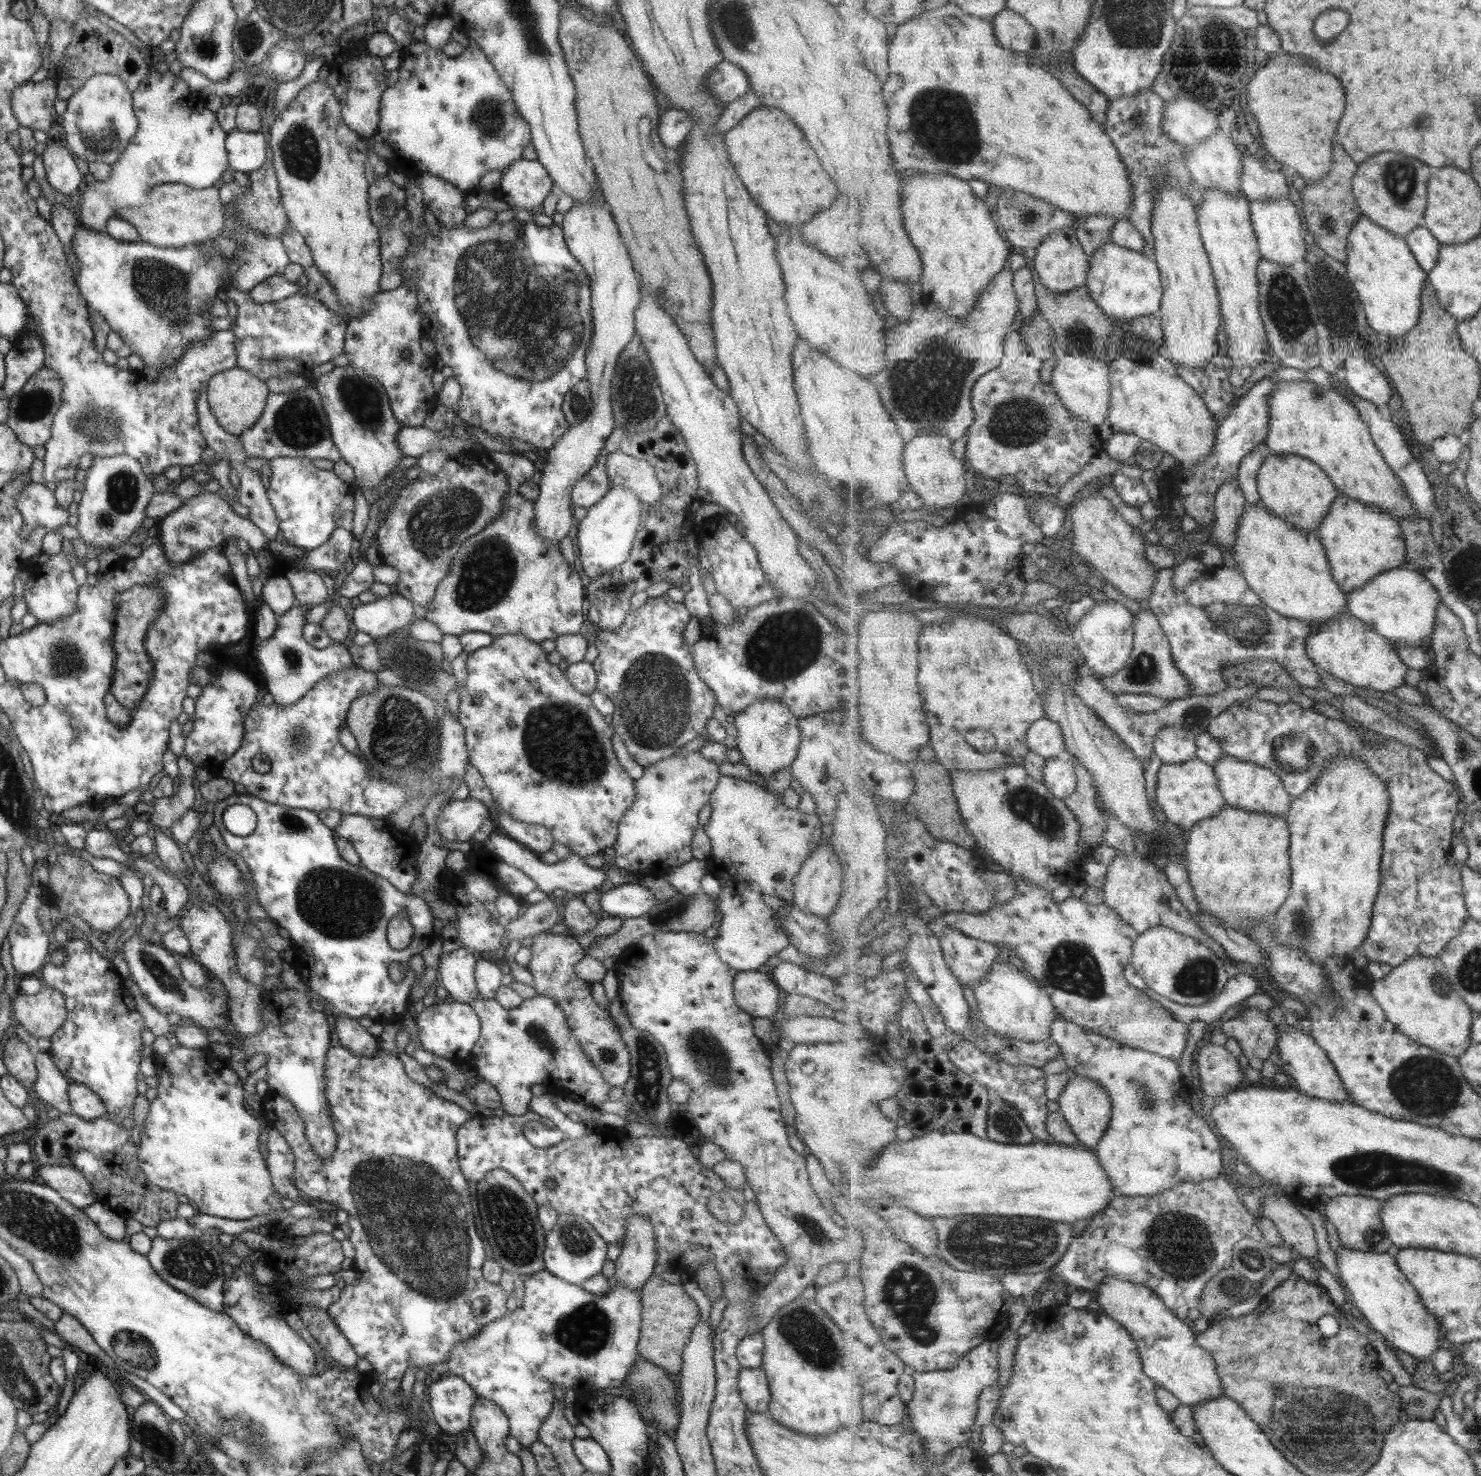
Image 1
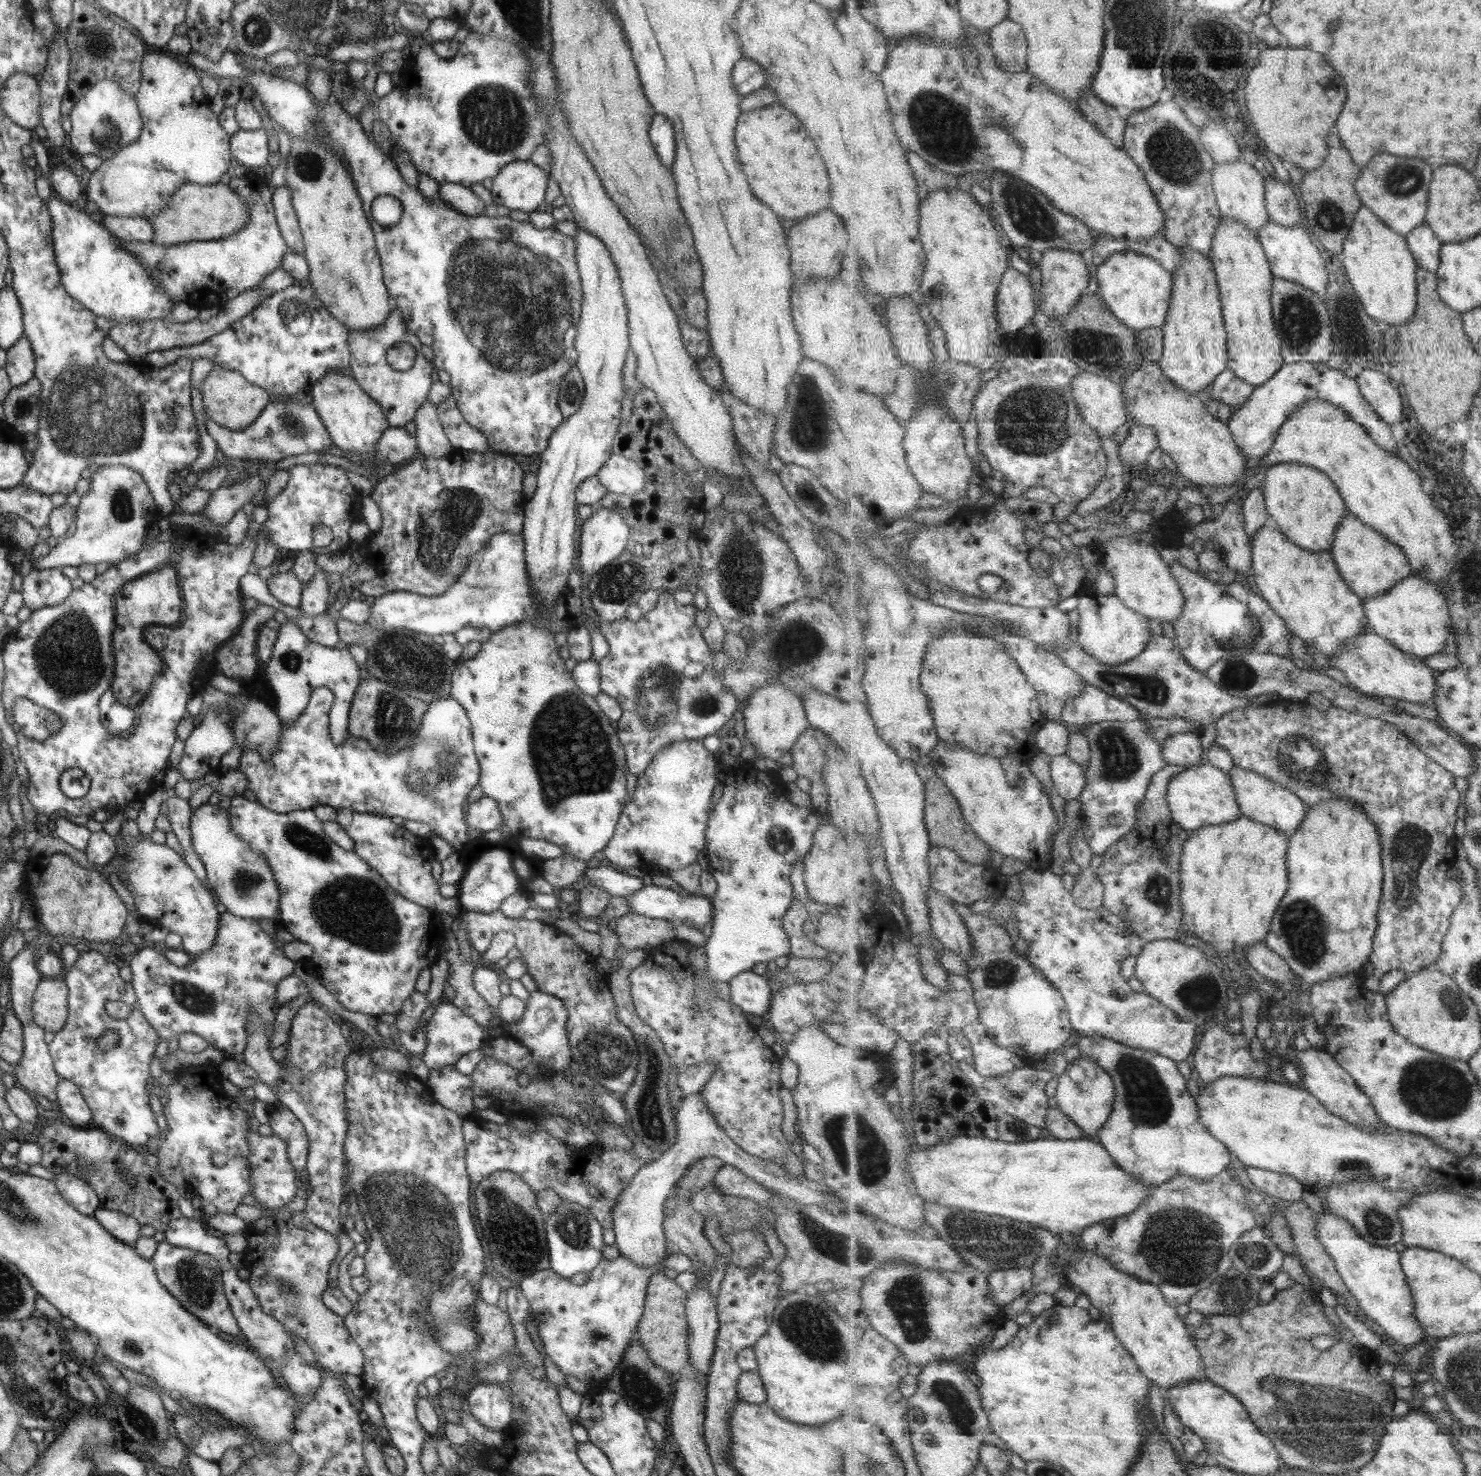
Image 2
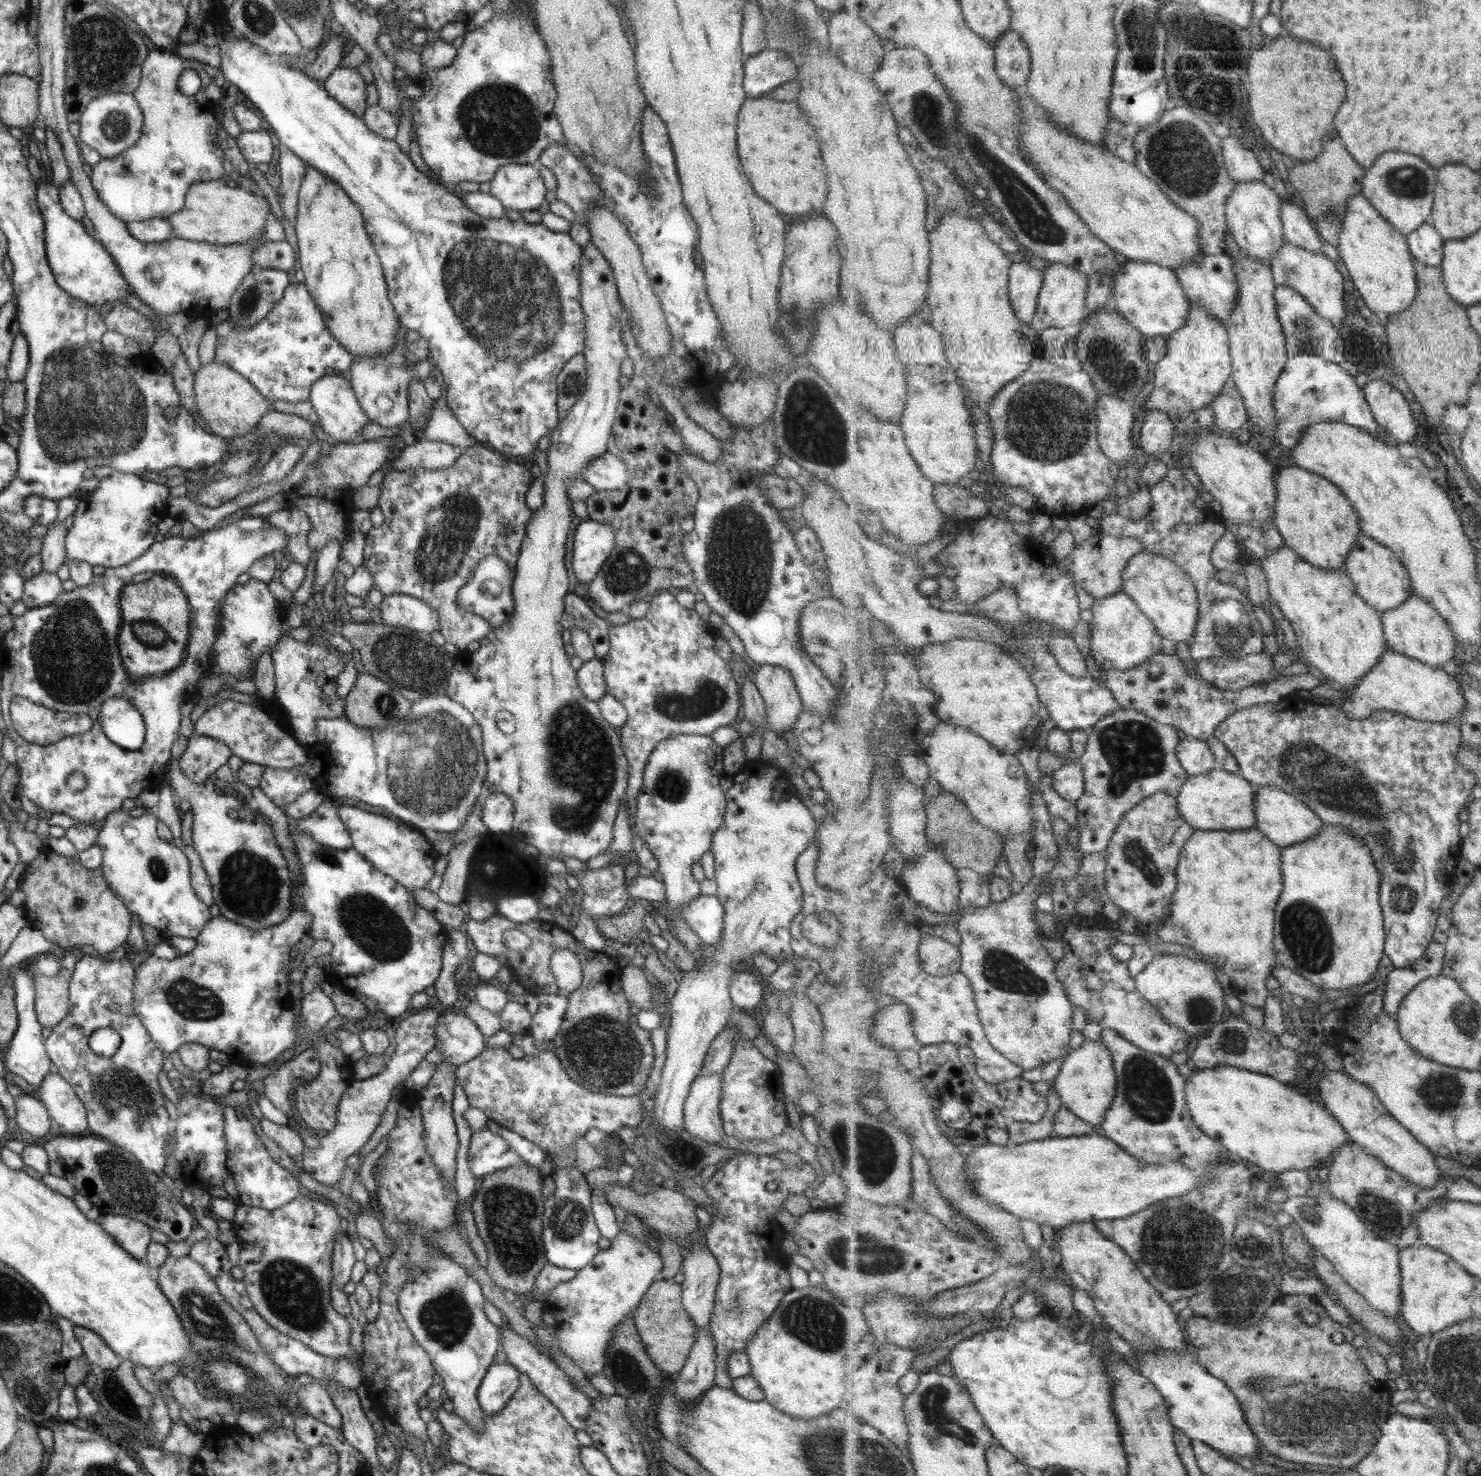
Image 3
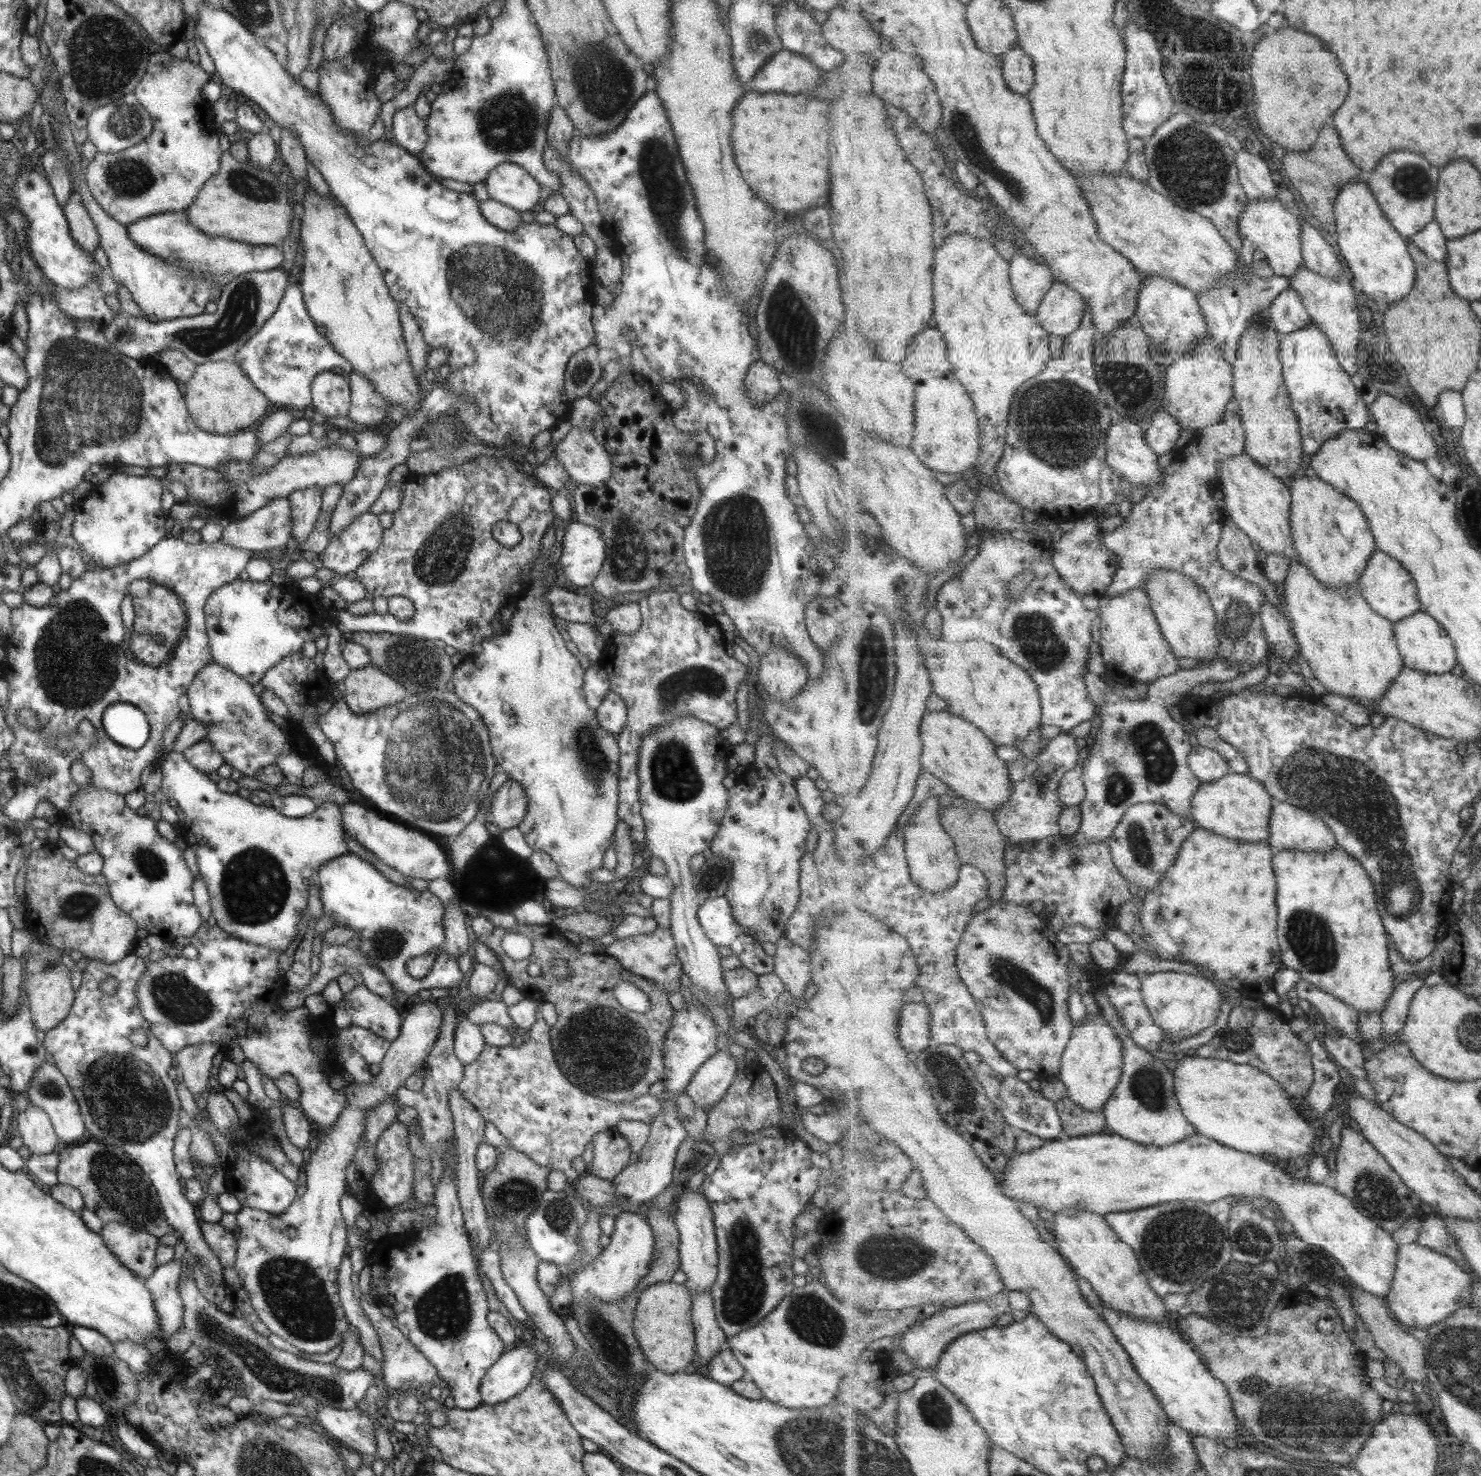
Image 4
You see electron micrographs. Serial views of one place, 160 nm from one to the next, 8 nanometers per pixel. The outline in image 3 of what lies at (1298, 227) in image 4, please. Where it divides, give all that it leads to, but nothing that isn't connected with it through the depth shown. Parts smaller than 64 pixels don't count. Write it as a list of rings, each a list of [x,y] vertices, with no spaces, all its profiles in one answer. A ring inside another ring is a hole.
[[[1236,181],[1236,188],[1228,198],[1227,219],[1228,228],[1236,241],[1240,243],[1243,255],[1249,255],[1272,268],[1272,260],[1278,250],[1287,242],[1281,207],[1283,198],[1279,197],[1263,181]]]

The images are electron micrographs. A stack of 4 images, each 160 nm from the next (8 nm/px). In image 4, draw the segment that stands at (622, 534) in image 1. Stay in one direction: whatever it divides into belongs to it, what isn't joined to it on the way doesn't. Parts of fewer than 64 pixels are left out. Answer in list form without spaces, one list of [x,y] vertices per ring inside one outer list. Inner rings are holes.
[[[575,519],[564,529],[562,551],[556,562],[560,580],[569,580],[584,592],[600,571],[605,558],[601,533]]]

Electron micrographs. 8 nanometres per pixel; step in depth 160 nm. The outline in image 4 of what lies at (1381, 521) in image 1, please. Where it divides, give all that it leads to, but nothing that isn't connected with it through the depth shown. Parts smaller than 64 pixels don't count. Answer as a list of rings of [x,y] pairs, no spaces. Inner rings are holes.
[[[1379,548],[1368,562],[1368,568],[1361,575],[1357,586],[1361,589],[1365,600],[1372,606],[1372,610],[1383,615],[1384,618],[1391,619],[1394,623],[1403,618],[1411,618],[1413,614],[1422,611],[1417,583],[1412,574],[1396,558]]]

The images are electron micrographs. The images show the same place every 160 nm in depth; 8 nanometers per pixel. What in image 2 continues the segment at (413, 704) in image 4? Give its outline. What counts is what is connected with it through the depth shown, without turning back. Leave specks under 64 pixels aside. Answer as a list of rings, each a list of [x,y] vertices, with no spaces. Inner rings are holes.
[[[327,687],[314,688],[311,691],[308,701],[305,703],[303,710],[299,715],[297,715],[297,718],[294,721],[284,723],[280,720],[280,735],[277,737],[276,747],[270,752],[270,757],[266,762],[261,761],[257,751],[254,751],[253,749],[242,750],[235,769],[243,773],[243,776],[246,778],[246,788],[249,788],[249,790],[253,792],[256,798],[256,803],[265,807],[266,810],[277,814],[287,814],[289,812],[293,812],[293,810],[308,810],[322,805],[329,806],[335,810],[350,809],[357,813],[373,814],[389,818],[399,817],[403,819],[403,821],[412,820],[429,825],[431,831],[433,831],[437,837],[443,839],[448,845],[450,845],[452,850],[458,851],[464,847],[468,839],[466,830],[467,826],[465,825],[465,821],[463,821],[463,800],[466,799],[467,794],[469,794],[469,790],[471,790],[475,784],[478,784],[479,765],[476,756],[474,755],[469,719],[467,718],[463,707],[456,700],[451,700],[451,696],[447,697],[447,700],[445,700],[445,698],[439,698],[430,702],[423,716],[423,720],[431,720],[431,722],[427,722],[427,724],[431,724],[431,728],[427,728],[427,730],[429,730],[429,736],[427,736],[427,732],[423,732],[423,736],[417,740],[417,744],[413,744],[413,748],[408,748],[408,746],[406,746],[406,748],[394,751],[391,755],[379,754],[378,752],[375,752],[371,746],[369,746],[369,743],[350,735],[348,735],[342,744],[335,746],[332,743],[332,739],[330,738],[328,731],[328,712],[330,706],[333,704],[333,701],[334,694],[332,693],[332,690],[329,690]]]

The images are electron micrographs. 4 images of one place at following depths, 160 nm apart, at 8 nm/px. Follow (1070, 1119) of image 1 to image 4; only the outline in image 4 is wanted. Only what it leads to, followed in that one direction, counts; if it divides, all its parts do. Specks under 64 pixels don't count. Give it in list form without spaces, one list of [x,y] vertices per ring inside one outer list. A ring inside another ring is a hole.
[[[1099,1010],[1094,1016],[1085,1015],[1083,1024],[1074,1027],[1072,1041],[1065,1049],[1062,1069],[1057,1076],[1064,1083],[1067,1095],[1085,1110],[1099,1111],[1121,1083],[1124,1073],[1124,1043]]]

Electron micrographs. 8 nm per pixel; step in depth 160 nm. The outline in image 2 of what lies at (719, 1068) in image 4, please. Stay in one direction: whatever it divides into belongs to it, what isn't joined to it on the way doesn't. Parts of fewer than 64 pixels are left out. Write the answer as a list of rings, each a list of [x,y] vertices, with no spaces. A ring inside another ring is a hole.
[[[699,1093],[684,1097],[675,1118],[676,1139],[660,1156],[643,1165],[622,1189],[618,1203],[612,1210],[612,1230],[614,1245],[620,1256],[628,1258],[635,1266],[650,1268],[659,1266],[659,1260],[668,1252],[662,1229],[664,1219],[664,1200],[674,1188],[674,1184],[689,1165],[703,1157],[717,1157],[725,1165],[737,1167],[745,1176],[753,1178],[757,1184],[772,1190],[784,1198],[794,1199],[800,1205],[822,1205],[828,1198],[828,1187],[823,1183],[808,1181],[806,1178],[791,1177],[782,1167],[771,1160],[763,1160],[735,1146],[722,1128],[717,1126],[709,1111],[700,1099]]]

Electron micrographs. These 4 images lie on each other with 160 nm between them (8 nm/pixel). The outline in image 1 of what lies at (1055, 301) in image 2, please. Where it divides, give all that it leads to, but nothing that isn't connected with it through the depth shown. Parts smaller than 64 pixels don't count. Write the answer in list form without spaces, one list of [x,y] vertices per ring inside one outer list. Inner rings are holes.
[[[1073,226],[1065,232],[1050,234],[1036,248],[1036,255],[1033,259],[1034,269],[1038,273],[1039,280],[1056,293],[1068,293],[1086,285],[1088,281],[1090,258],[1079,242],[1076,229],[1077,226]]]

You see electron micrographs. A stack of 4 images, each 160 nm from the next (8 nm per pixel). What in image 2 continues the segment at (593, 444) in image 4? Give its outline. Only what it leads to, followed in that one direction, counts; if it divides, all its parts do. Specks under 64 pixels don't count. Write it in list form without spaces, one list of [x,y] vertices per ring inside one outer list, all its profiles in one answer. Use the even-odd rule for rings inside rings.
[[[611,453],[595,476],[615,495],[633,496],[643,492],[645,475],[634,461]]]

